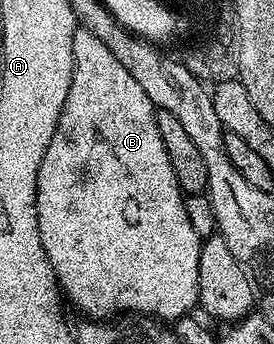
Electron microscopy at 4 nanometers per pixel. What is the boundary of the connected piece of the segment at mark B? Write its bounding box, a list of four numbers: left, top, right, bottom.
[36,28,203,324]

